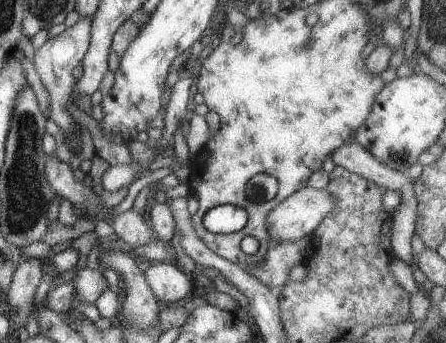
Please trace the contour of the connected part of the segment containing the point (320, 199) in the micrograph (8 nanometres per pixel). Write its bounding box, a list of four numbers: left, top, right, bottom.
[266,186,336,242]

